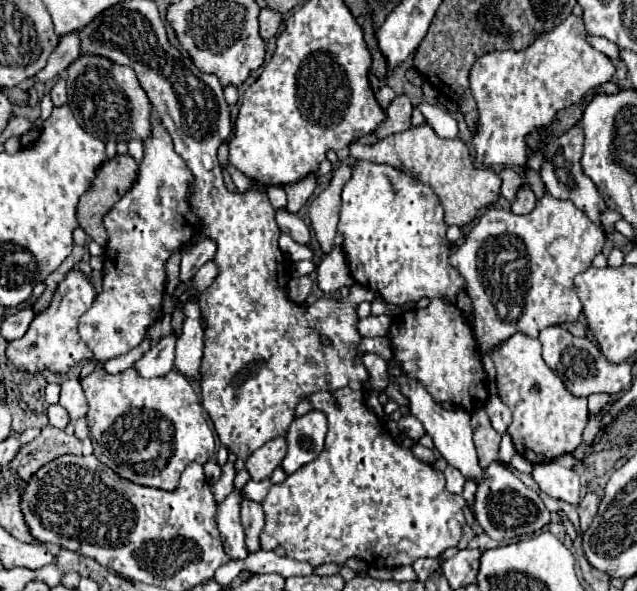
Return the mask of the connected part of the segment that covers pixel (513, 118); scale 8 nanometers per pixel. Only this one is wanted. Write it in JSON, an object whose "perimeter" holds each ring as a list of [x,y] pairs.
{"perimeter":[[[569,16],[563,24],[551,32],[537,38],[527,50],[515,52],[487,52],[475,60],[471,68],[471,92],[479,106],[479,132],[473,136],[475,142],[475,162],[481,166],[525,166],[525,162],[535,154],[527,148],[525,136],[539,126],[549,126],[555,120],[555,112],[571,104],[577,104],[591,88],[597,88],[611,80],[615,68],[611,60],[595,50],[587,40],[583,18]]]}

